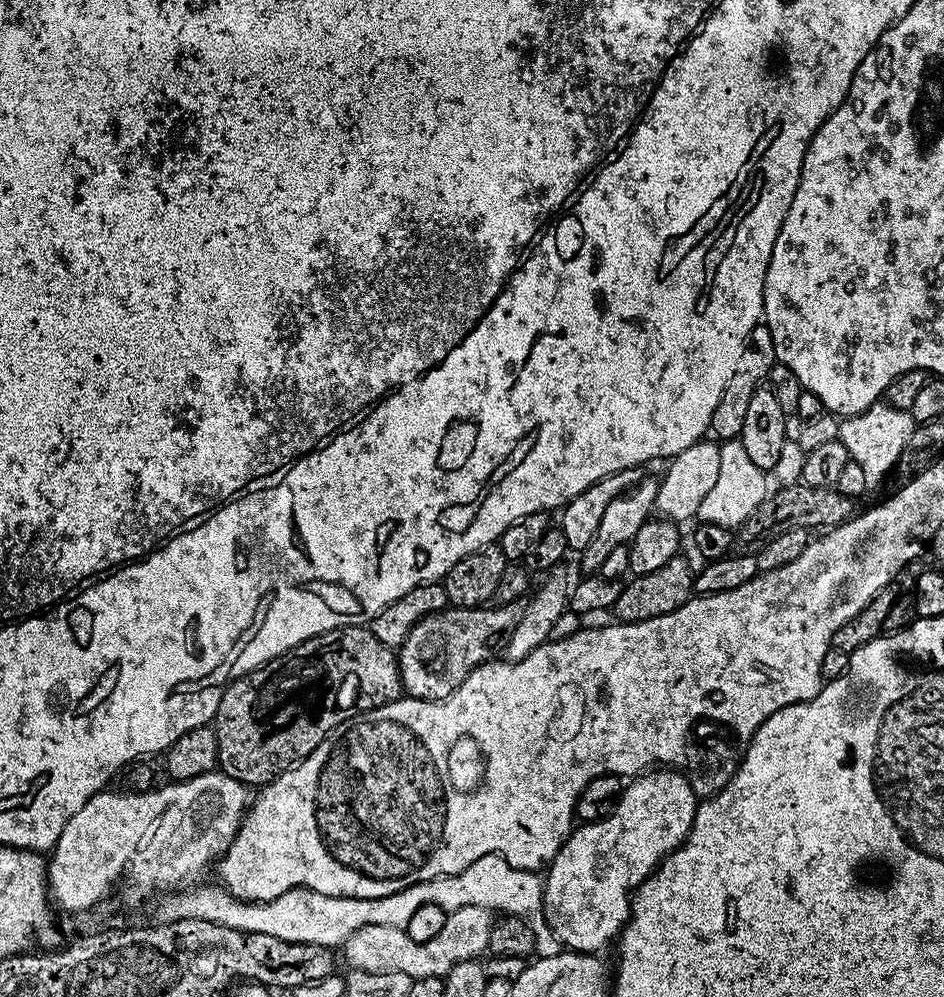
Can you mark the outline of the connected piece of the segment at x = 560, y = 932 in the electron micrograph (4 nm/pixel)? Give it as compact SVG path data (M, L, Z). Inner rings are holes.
M664 766L659 770L649 770L635 778L629 779L625 783L624 791L620 794L620 801L614 806L614 810L608 816L604 816L601 820L593 820L591 822L581 823L579 826L573 827L572 833L569 834L567 842L560 847L558 854L552 859L551 864L547 865L546 873L543 877L544 882L544 920L548 923L548 929L554 934L557 945L563 946L565 949L574 952L583 952L585 954L596 954L604 948L608 943L615 941L625 924L628 922L628 913L632 911L632 897L637 888L639 888L647 876L651 876L653 872L659 868L660 863L665 860L673 850L683 844L688 837L690 826L694 822L694 814L696 813L696 806L698 803L698 795L692 789L693 781L687 775L676 772L680 770L673 770L671 767Z

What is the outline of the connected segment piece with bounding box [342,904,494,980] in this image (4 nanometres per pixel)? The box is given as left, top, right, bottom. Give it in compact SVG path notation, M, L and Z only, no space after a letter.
M470 906L451 909L444 926L434 938L416 943L410 940L403 927L389 924L371 924L347 937L342 945L348 968L368 973L400 972L413 980L422 977L442 978L458 961L479 957L487 951L489 934L494 918L489 909Z

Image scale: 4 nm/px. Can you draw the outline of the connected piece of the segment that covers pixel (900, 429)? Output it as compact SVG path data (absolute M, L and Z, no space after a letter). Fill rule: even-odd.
M877 402L869 406L864 412L859 412L856 416L843 417L839 423L840 431L838 439L846 446L850 460L862 468L866 488L873 490L873 488L878 487L887 478L888 471L891 468L893 471L900 463L902 446L906 446L906 438L910 438L914 427L911 411L903 412L897 408L890 407L887 402Z

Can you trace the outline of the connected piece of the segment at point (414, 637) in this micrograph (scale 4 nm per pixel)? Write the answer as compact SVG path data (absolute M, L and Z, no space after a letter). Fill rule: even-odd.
M524 600L483 608L446 607L422 618L398 649L401 689L413 700L446 700L479 664L491 661L522 619Z

